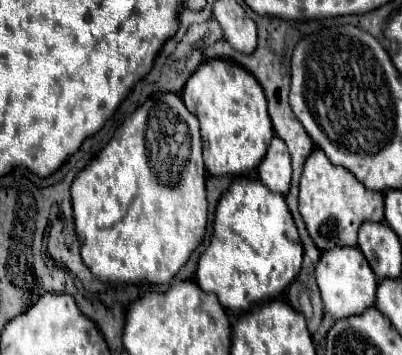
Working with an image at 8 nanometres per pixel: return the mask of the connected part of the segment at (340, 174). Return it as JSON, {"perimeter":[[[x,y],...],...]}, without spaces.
{"perimeter":[[[314,149],[302,171],[298,209],[320,251],[342,245],[356,247],[358,229],[364,221],[384,221],[384,193],[366,189],[348,169],[332,165],[324,151]]]}

